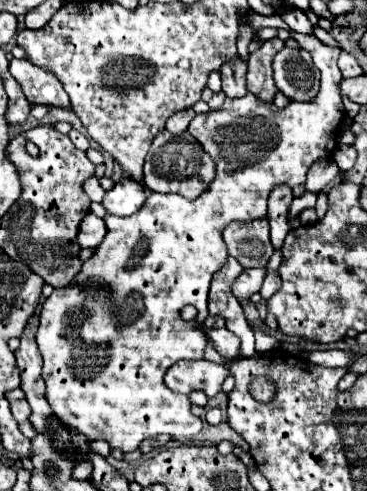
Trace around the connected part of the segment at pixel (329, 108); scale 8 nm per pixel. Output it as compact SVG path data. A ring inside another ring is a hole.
M293 31L291 35L303 49L309 49L313 63L323 67L321 93L317 99L311 103L291 101L285 109L277 109L277 105L259 103L259 99L247 93L241 99L225 99L225 107L219 111L197 115L187 131L217 161L217 177L215 183L211 183L211 189L195 201L181 199L181 195L171 193L151 193L145 207L135 215L107 215L105 223L109 225L109 231L95 255L85 261L83 271L79 271L85 283L77 285L75 281L71 287L55 289L51 297L47 297L47 359L43 359L47 401L61 423L87 435L91 441L105 439L111 449L127 453L137 449L141 441L155 435L167 433L171 437L193 437L203 427L203 421L191 413L191 399L165 387L163 377L167 369L181 359L203 359L207 339L195 325L203 323L209 315L209 283L229 257L229 253L225 253L223 231L231 221L263 219L267 197L275 187L289 185L293 189L295 185L303 185L309 167L317 159L329 157L329 149L337 149L337 135L345 119L339 95L339 81L343 75L337 67L341 51L323 45L317 37ZM185 305L193 305L199 311L193 323L181 319L179 311Z

